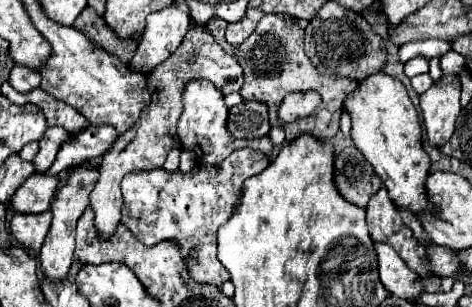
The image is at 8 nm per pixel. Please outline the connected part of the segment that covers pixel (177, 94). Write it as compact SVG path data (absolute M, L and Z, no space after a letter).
M193 26L187 32L185 40L181 42L181 46L177 48L177 52L173 56L169 56L165 62L161 62L161 66L157 66L149 78L147 78L147 88L151 92L151 104L143 110L141 118L135 122L135 126L131 130L127 130L125 134L121 134L117 138L117 142L113 144L113 148L109 152L105 152L105 156L101 158L99 164L99 180L89 196L89 206L95 212L95 230L99 234L99 238L111 238L119 226L121 220L121 190L119 190L119 182L127 172L133 170L153 170L153 168L161 168L165 162L165 156L171 148L181 148L181 142L177 138L177 118L181 116L181 92L185 88L187 82L197 80L197 78L205 78L211 80L223 94L229 92L237 92L241 88L241 80L243 80L243 70L239 66L239 62L227 54L215 40L211 34L205 32L203 26Z

